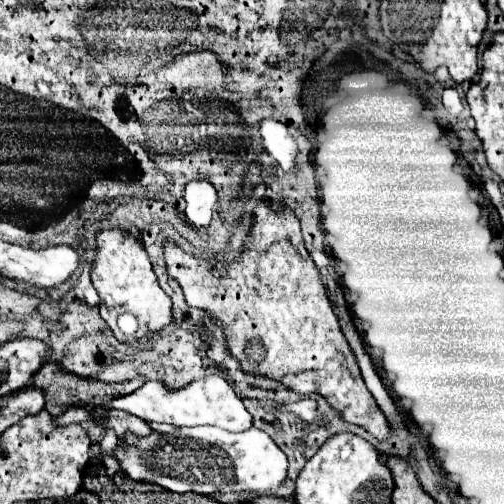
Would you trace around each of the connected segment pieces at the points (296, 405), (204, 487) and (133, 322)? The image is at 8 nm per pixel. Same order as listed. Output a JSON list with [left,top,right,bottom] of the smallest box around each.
[[275,398,317,422],[113,428,287,494],[91,228,173,344]]

